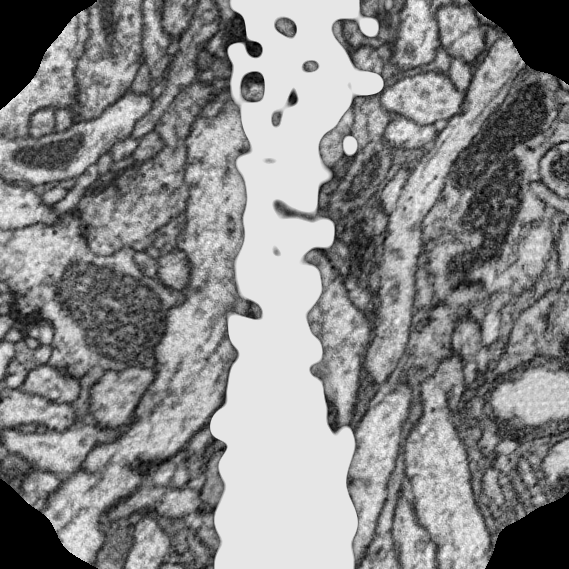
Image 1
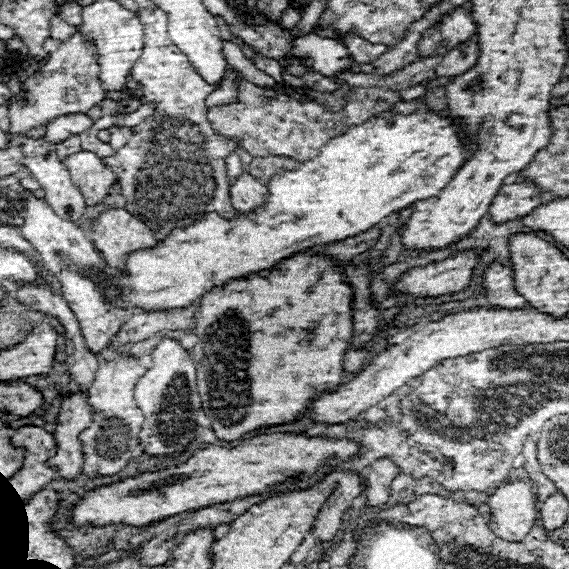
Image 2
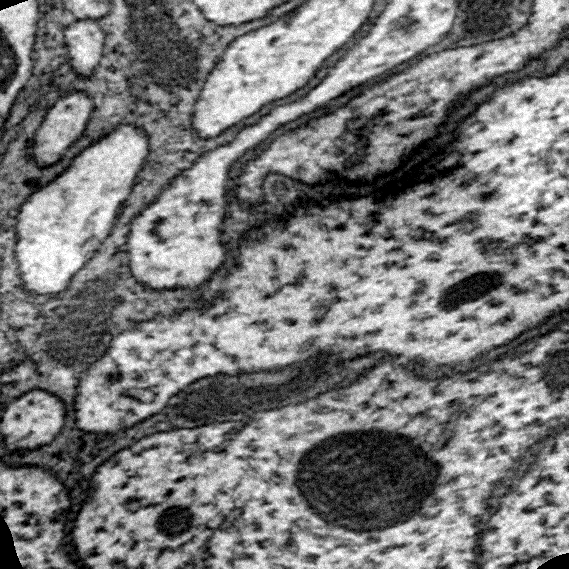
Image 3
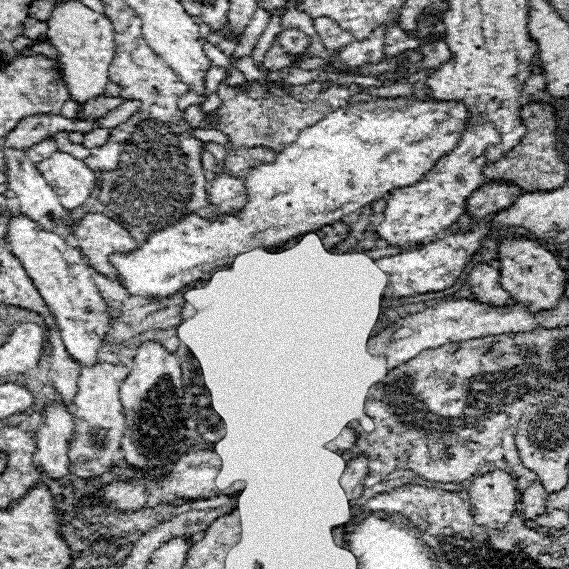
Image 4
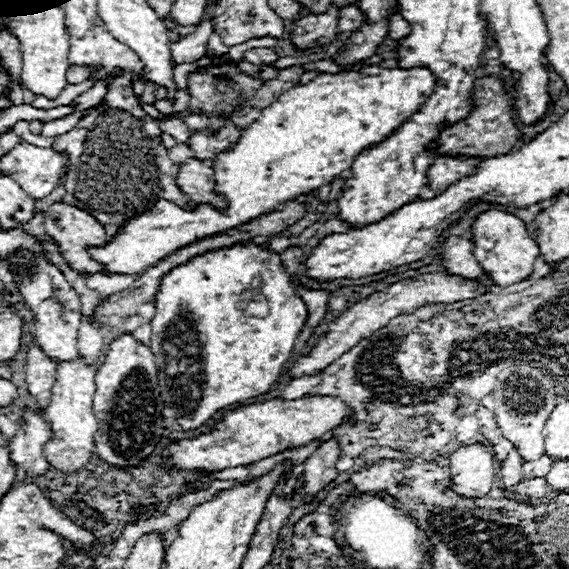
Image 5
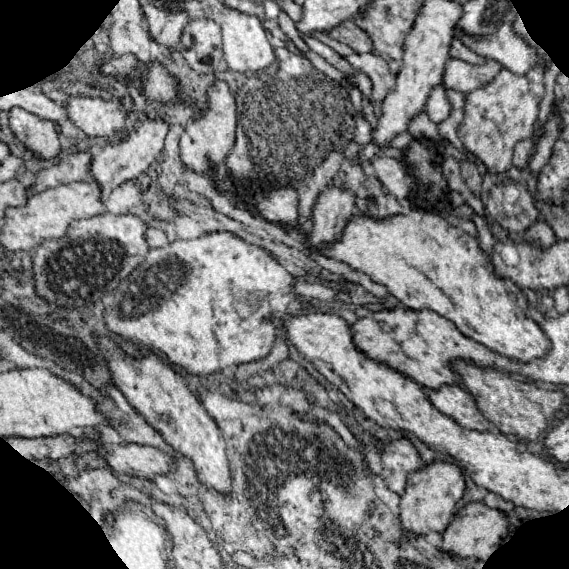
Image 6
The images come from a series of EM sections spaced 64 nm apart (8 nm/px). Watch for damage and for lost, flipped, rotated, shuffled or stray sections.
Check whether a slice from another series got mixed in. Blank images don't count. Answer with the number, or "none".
3

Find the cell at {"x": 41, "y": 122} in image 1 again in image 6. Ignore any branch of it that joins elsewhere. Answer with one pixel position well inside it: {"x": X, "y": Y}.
{"x": 457, "y": 75}

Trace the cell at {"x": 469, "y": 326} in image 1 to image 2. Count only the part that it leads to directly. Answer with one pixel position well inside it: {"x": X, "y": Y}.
{"x": 376, "y": 481}

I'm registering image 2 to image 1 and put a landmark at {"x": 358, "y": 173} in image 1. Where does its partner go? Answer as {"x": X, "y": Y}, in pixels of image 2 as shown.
{"x": 436, "y": 269}

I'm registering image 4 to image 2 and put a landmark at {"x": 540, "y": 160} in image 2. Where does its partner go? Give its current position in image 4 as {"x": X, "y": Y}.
{"x": 518, "y": 152}

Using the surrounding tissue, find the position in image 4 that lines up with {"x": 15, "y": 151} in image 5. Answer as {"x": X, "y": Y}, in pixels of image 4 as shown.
{"x": 53, "y": 161}

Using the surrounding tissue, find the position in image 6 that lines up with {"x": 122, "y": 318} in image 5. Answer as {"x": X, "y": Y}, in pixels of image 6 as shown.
{"x": 163, "y": 208}

